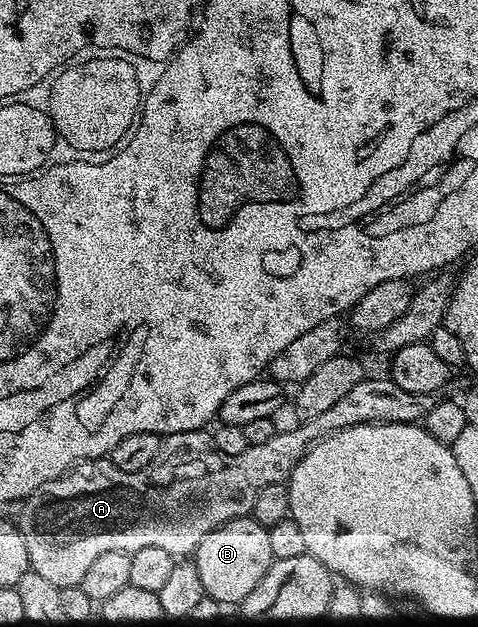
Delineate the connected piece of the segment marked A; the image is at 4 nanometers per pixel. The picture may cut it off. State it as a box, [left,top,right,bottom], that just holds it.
[16,376,436,587]

